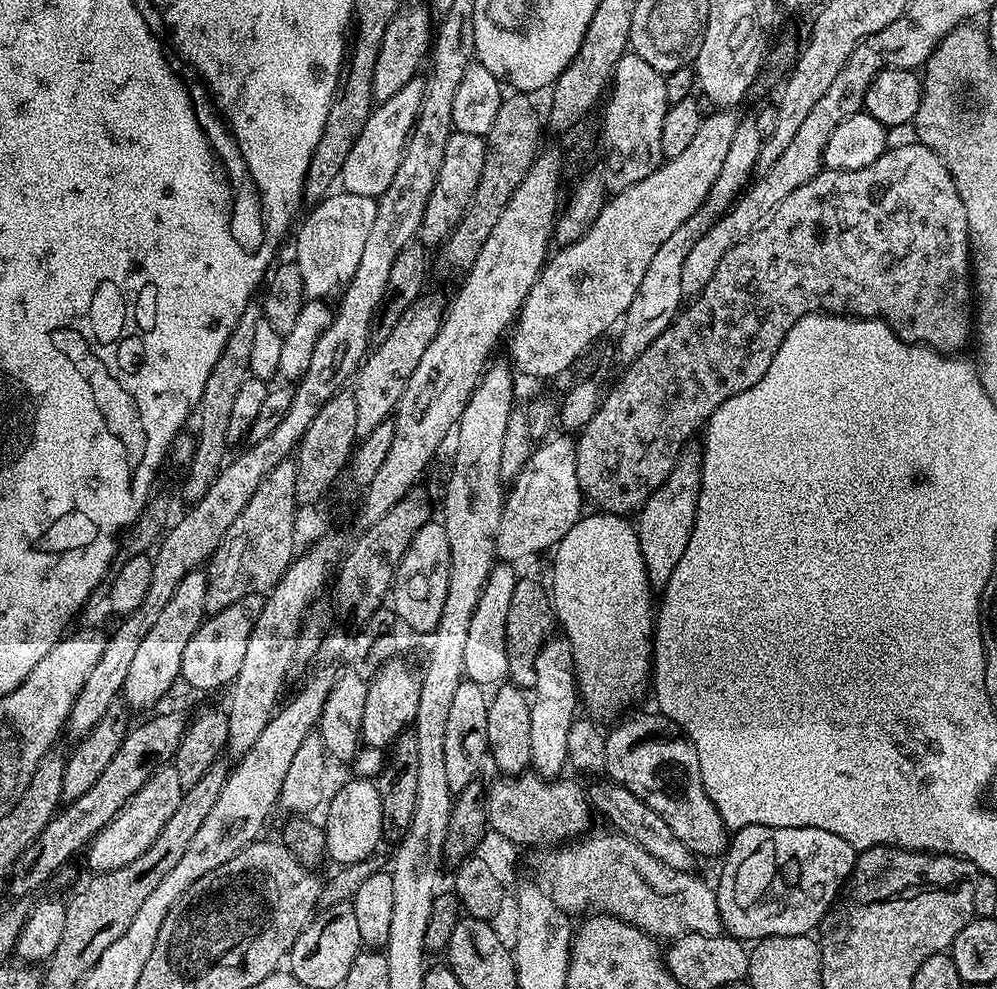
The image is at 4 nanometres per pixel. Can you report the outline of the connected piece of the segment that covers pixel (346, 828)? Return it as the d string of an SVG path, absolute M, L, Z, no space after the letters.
M359 778L349 779L349 784L344 784L336 793L327 801L328 817L322 820L326 846L328 847L327 855L333 856L337 860L336 864L343 866L350 863L362 862L368 856L372 855L379 849L380 836L385 835L384 819L382 818L382 798L378 794L375 783L372 780L361 780Z

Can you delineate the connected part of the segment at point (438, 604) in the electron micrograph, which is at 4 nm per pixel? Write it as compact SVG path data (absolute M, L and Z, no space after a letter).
M429 522L422 526L397 568L390 591L390 607L395 619L405 624L405 629L413 628L424 634L430 634L436 629L438 618L442 618L442 606L446 606L451 565L450 538L446 538L443 523Z

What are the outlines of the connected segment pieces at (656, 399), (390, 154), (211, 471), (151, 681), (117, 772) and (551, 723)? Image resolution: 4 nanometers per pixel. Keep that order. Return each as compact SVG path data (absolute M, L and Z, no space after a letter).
M919 142L910 146L898 146L897 148L889 148L888 151L881 154L878 162L870 162L870 166L862 166L862 170L834 170L829 168L822 170L814 178L810 178L810 182L806 182L806 186L798 186L798 190L794 190L794 194L790 194L790 198L786 198L786 202L782 202L782 206L778 206L772 212L772 215L756 229L751 232L742 242L738 242L738 246L734 246L730 250L726 250L726 258L722 258L722 262L718 262L718 270L714 270L714 278L710 278L710 282L701 290L700 295L695 297L683 309L669 325L668 329L655 338L654 342L644 350L640 357L634 363L625 367L620 372L620 381L613 386L612 390L603 397L596 413L590 418L590 422L585 428L579 429L578 435L575 437L576 442L576 469L578 470L578 486L581 493L585 497L588 496L597 505L595 506L601 512L610 512L613 516L627 517L628 512L631 514L639 513L644 507L644 503L650 498L650 494L654 494L654 490L658 490L658 486L662 486L662 482L666 482L666 478L670 478L670 470L674 470L676 460L680 453L685 448L689 447L692 435L696 431L699 433L701 429L707 425L710 417L714 414L714 410L718 410L718 406L722 406L722 402L726 402L734 394L742 394L742 390L750 390L750 386L754 386L766 374L766 370L770 370L770 362L774 362L774 354L778 354L778 346L782 346L782 342L786 338L786 334L790 334L790 330L794 326L794 322L798 322L803 316L811 316L813 314L831 314L833 316L854 316L861 320L885 320L892 329L902 338L907 344L923 344L926 348L932 348L935 352L943 352L945 354L956 354L959 348L969 347L970 341L974 336L974 276L970 271L970 245L968 243L968 219L966 218L966 206L960 197L960 191L956 188L954 178L950 174L950 170L944 164L944 159L938 155L932 148L927 148L926 145Z
M417 78L406 82L394 98L381 100L373 107L366 126L362 126L362 134L358 134L358 142L354 142L354 146L350 146L350 154L346 154L346 166L342 166L339 179L343 191L379 198L390 182L394 182L398 166L404 161L404 145L416 126L425 97L425 81Z
M249 306L242 314L238 326L230 334L226 346L222 346L222 354L218 354L218 362L214 362L214 370L210 370L210 378L206 378L206 386L202 389L202 398L198 416L200 415L200 433L195 433L196 450L192 455L192 461L186 466L188 472L184 476L184 485L180 488L180 496L187 502L200 500L210 490L216 475L226 463L229 455L228 427L230 426L230 414L234 407L234 401L238 390L242 390L242 382L250 379L250 353L253 349L255 326L262 320L262 312L259 307Z
M204 570L188 572L186 578L170 602L162 609L161 616L154 622L154 627L148 631L134 653L130 670L126 673L126 682L122 693L123 703L132 708L152 708L180 680L182 670L182 653L186 650L186 642L194 638L198 626L206 619L206 582L208 573Z
M164 712L161 716L150 717L137 728L129 727L124 733L122 746L118 746L114 758L110 758L110 766L102 770L98 782L94 782L94 786L90 786L82 798L61 807L40 831L38 838L34 838L32 845L22 850L15 864L11 865L10 892L13 892L13 897L31 897L31 892L38 891L75 852L83 853L92 839L128 805L130 798L134 798L134 794L146 786L154 769L175 761L185 727L185 717L180 717L176 712Z
M563 634L553 635L542 646L538 654L538 662L534 664L534 686L530 689L530 765L531 771L545 778L556 778L568 764L568 747L566 742L570 739L570 726L578 718L578 689L576 686L576 667L574 666L574 654L567 636Z

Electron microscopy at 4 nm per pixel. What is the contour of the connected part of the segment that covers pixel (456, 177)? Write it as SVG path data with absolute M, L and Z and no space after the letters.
M453 131L450 142L446 142L442 170L438 170L434 190L430 190L430 202L426 202L426 214L422 216L418 240L425 249L439 249L464 217L465 210L470 206L470 198L474 198L474 190L478 190L478 182L482 178L482 162L486 162L484 141L485 137L482 136Z

